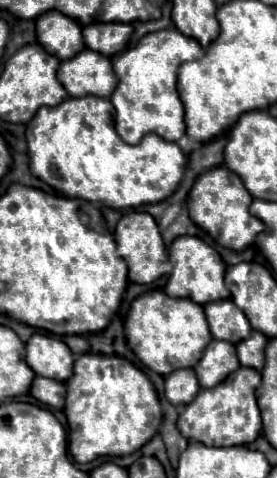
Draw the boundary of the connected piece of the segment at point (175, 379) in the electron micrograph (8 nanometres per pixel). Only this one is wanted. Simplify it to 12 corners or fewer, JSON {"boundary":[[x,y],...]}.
{"boundary":[[192,369],[166,377],[166,399],[188,405],[200,385]]}

